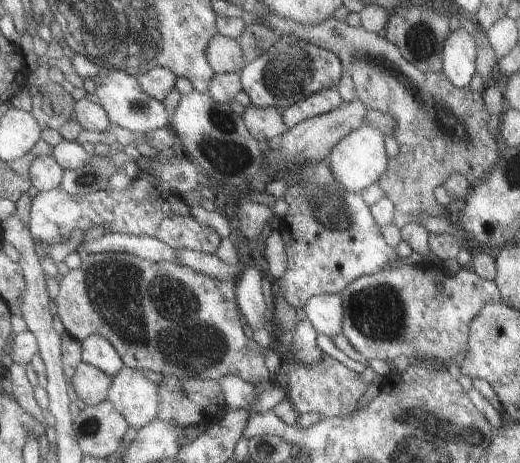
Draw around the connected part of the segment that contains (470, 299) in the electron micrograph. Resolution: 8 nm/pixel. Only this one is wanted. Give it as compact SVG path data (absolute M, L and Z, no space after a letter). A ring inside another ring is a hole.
M399 265L397 268L387 268L358 277L345 286L339 296L343 302L341 332L351 346L367 360L380 359L392 362L398 356L405 356L408 359L435 358L446 366L451 360L455 360L459 367L467 354L465 346L469 335L469 322L477 317L485 302L501 302L497 284L480 278L470 267L464 265L459 272L451 276L445 273L443 267L435 265ZM441 272L444 274L443 280L439 280Z

